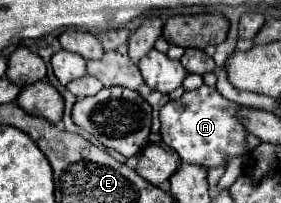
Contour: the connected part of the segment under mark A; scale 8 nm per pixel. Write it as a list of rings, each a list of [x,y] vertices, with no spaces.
[[[203,84],[197,90],[185,92],[179,100],[171,100],[161,108],[161,138],[173,148],[183,162],[199,164],[205,168],[221,166],[229,156],[239,156],[247,150],[245,134],[247,130],[237,120],[239,104],[225,100],[215,86]]]

